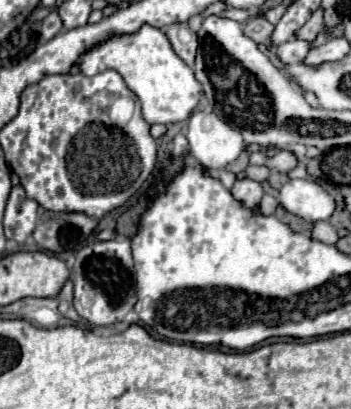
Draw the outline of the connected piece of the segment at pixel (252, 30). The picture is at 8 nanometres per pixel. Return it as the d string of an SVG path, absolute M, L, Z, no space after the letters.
M266 17L250 19L250 21L244 25L244 33L246 33L250 39L254 39L256 43L268 43L272 31L274 31L274 25L272 25Z

